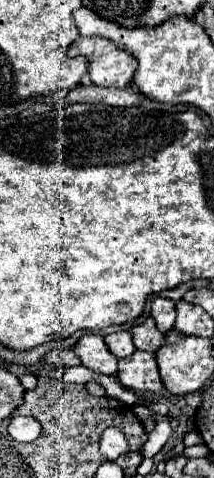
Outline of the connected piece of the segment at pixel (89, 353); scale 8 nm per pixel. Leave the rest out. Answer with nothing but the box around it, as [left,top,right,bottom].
[73,333,117,375]

